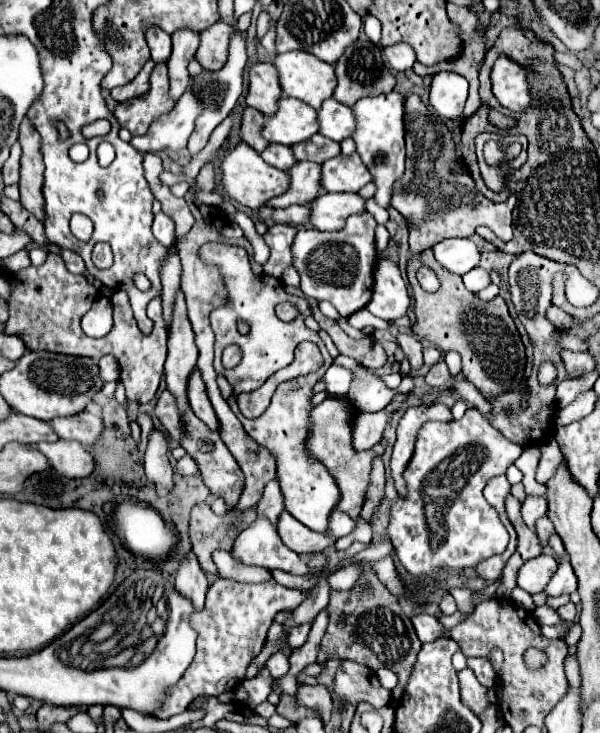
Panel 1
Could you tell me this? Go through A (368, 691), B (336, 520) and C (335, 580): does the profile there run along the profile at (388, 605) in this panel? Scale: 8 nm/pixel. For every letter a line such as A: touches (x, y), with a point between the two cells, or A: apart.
A: touches (361, 663)
B: apart
C: touches (341, 589)

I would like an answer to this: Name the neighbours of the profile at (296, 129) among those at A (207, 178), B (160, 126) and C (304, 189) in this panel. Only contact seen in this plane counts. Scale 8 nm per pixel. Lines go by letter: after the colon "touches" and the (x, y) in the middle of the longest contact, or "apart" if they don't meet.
A: apart
B: apart
C: apart

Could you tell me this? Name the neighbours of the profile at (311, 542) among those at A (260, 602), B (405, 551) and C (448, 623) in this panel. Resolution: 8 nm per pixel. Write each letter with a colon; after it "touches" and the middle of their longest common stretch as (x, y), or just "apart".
A: apart
B: apart
C: apart

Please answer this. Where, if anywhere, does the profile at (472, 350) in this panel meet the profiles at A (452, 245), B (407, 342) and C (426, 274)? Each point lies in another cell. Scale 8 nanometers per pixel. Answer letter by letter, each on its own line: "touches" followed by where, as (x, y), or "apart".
A: touches (442, 265)
B: touches (414, 335)
C: touches (434, 274)

